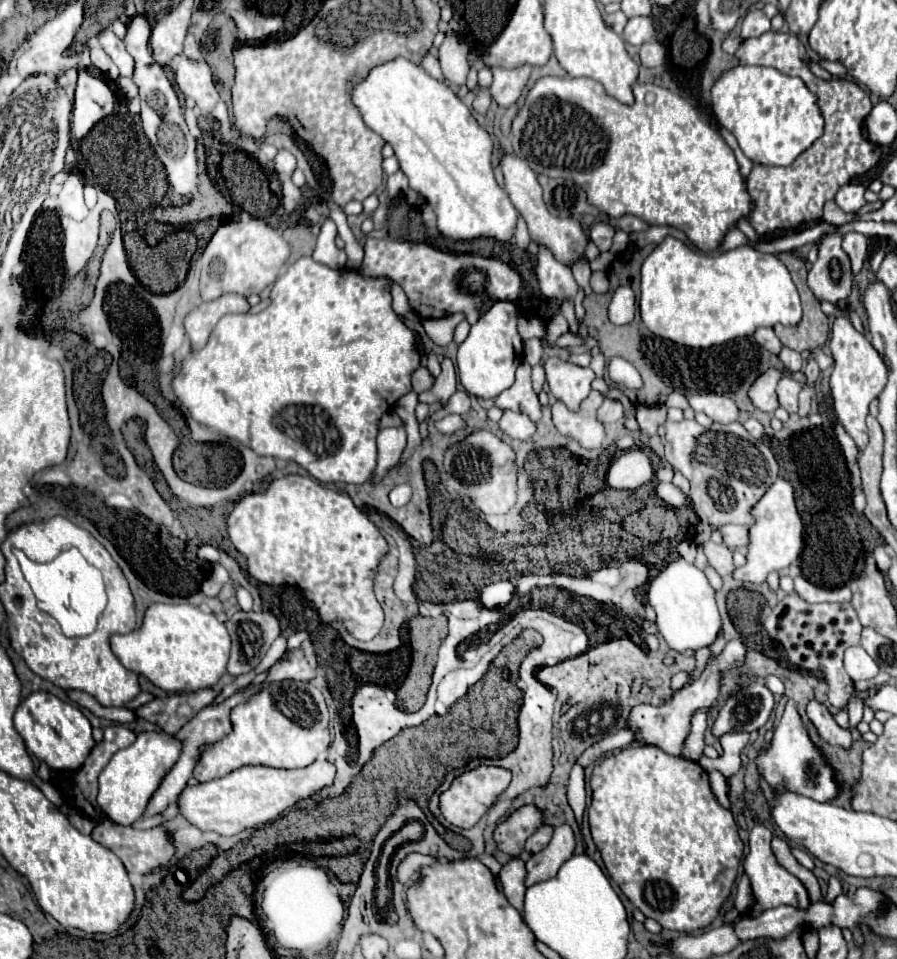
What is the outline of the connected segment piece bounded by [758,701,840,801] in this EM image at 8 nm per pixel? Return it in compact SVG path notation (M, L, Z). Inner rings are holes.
M788 701L788 705L786 705L782 721L780 721L778 729L774 731L772 747L758 755L758 769L760 769L762 777L774 789L790 789L790 791L796 791L810 799L816 799L816 801L830 801L832 797L836 797L840 793L838 783L834 781L834 771L826 763L826 759L820 755L820 751L812 745L802 721L800 721L794 701Z

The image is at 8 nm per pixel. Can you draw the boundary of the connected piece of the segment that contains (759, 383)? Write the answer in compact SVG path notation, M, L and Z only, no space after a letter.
M768 369L764 375L760 375L756 379L756 383L750 387L750 399L754 401L754 407L766 411L766 413L774 413L780 403L778 403L778 395L776 395L776 383L782 379L782 371L778 369Z

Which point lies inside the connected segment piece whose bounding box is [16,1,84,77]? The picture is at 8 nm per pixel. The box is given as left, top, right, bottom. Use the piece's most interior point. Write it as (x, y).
(46, 55)

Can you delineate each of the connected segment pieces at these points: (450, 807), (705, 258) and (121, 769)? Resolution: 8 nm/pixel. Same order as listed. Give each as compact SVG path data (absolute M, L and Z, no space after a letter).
M480 765L474 771L464 771L452 783L452 787L440 795L440 811L452 825L462 827L462 829L470 829L482 819L482 815L490 809L490 805L496 801L496 797L508 787L508 783L510 783L510 773L506 769Z
M666 237L642 265L640 315L642 323L656 337L692 349L708 349L738 337L750 337L758 327L774 327L776 323L796 327L802 319L802 307L796 285L776 255L760 253L750 245L742 245L722 255L706 255L688 249L688 245L680 239Z
M164 731L138 733L136 741L130 747L120 749L100 773L98 805L114 823L132 825L136 819L144 815L150 797L160 787L164 775L168 775L168 771L178 761L180 751L182 751L182 743L170 733Z

